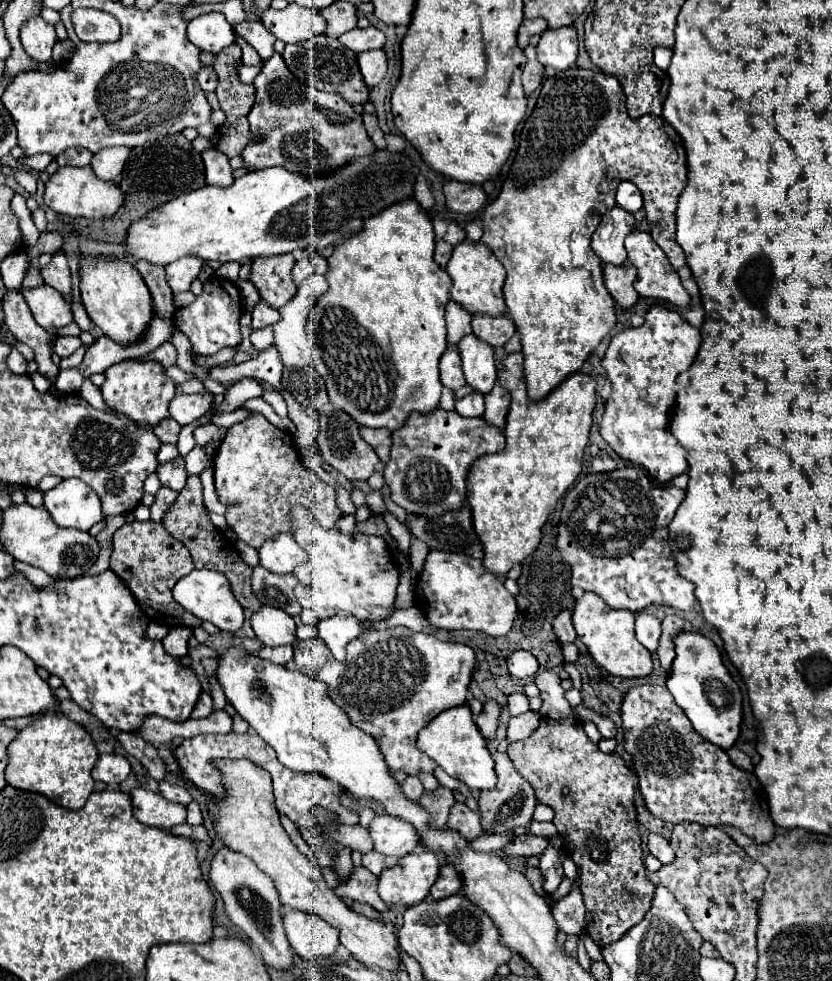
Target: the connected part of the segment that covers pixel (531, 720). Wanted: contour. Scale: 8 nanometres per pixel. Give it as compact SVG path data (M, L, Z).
M525 712L521 716L511 718L509 726L507 726L507 742L513 744L513 742L529 738L537 730L539 722L541 722L539 712Z

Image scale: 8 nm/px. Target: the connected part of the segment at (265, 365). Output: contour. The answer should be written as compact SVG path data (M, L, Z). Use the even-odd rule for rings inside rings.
M269 346L249 362L233 364L227 368L215 366L209 370L209 376L215 382L227 382L227 380L239 380L239 378L263 378L265 382L281 390L281 370L283 370L283 362L279 358L279 350L275 350L275 346Z

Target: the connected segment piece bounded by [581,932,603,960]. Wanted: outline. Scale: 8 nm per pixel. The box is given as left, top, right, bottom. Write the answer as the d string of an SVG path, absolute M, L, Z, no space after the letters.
M583 932L583 934L581 934L581 942L585 944L585 950L589 952L589 956L591 956L593 960L601 960L601 958L603 958L603 956L601 956L601 948L589 938L589 934Z

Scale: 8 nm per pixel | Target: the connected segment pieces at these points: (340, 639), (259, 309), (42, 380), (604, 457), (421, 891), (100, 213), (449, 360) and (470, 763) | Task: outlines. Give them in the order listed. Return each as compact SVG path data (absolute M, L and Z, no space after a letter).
M335 614L319 620L319 638L325 640L335 660L345 658L345 646L363 630L363 624L351 614Z
M259 300L253 308L253 322L251 328L263 328L269 324L275 324L279 320L279 310L275 310L273 306L267 306L267 302Z
M33 372L33 374L31 374L31 380L33 380L33 384L35 384L35 388L37 388L39 392L49 392L49 388L53 388L53 380L47 378L45 374Z
M599 452L591 460L591 470L593 472L609 472L609 470L615 470L615 466L617 466L617 462L607 452Z
M417 850L403 856L395 868L379 874L379 896L389 906L417 904L427 894L439 874L439 862L433 852Z
M59 168L55 176L45 184L45 204L59 214L73 218L111 218L125 206L125 194L119 190L119 184L105 182L95 176L93 168Z
M447 348L439 360L439 370L441 370L441 382L443 386L451 390L459 390L465 384L463 370L461 370L461 356L457 348Z
M467 704L449 708L443 714L435 716L431 720L431 724L419 732L417 744L419 744L421 752L431 756L449 776L453 776L453 778L461 780L465 786L469 786L469 790L481 792L481 790L495 788L497 774L493 770L495 768L493 756L487 748L487 740L483 738L483 734L479 734L479 728L475 726Z

